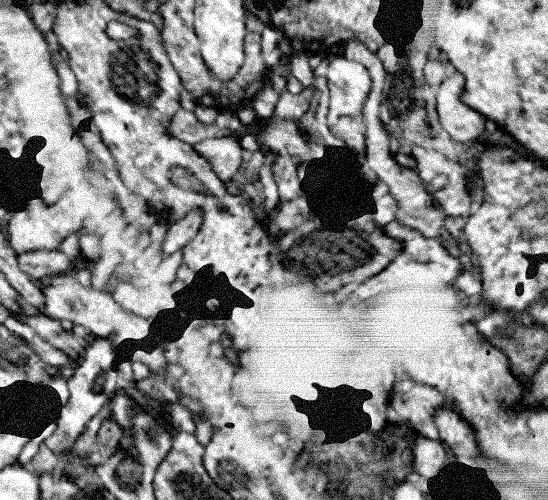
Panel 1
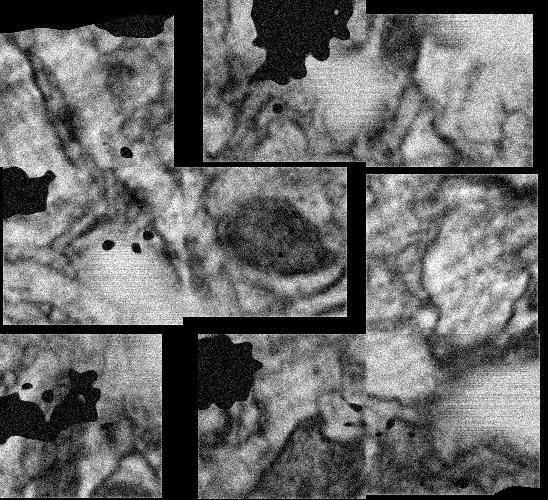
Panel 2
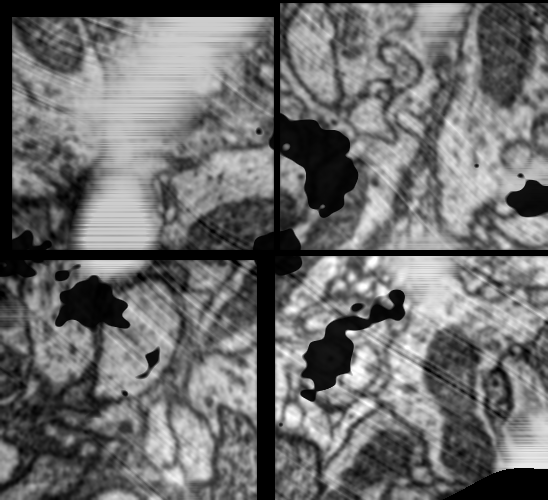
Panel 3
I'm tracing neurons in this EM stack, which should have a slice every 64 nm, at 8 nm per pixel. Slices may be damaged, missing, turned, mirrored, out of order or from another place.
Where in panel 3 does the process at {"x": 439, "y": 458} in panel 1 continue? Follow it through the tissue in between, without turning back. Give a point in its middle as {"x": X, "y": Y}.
{"x": 161, "y": 445}

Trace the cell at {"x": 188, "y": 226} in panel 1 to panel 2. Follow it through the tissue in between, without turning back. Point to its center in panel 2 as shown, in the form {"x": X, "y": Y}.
{"x": 142, "y": 220}

